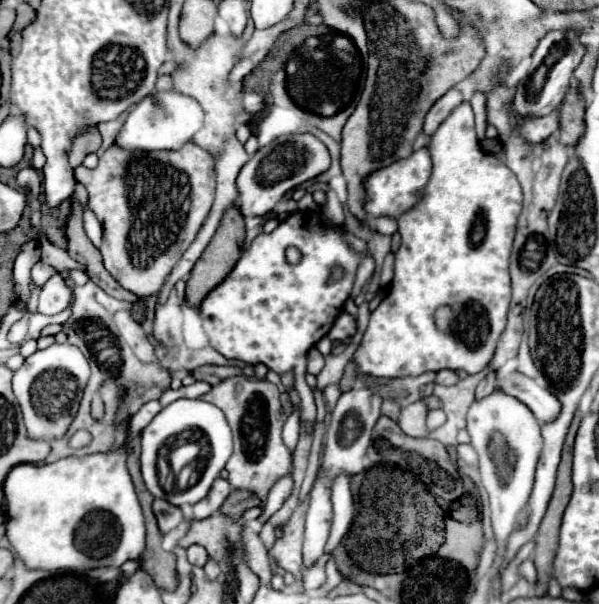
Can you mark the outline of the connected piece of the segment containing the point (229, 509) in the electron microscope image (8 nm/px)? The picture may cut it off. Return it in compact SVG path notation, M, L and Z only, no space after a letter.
M233 492L233 494L223 502L221 512L223 512L225 516L239 518L245 510L249 510L249 508L253 508L253 506L257 506L257 504L259 504L259 500L257 500L253 494L249 494L249 492Z

